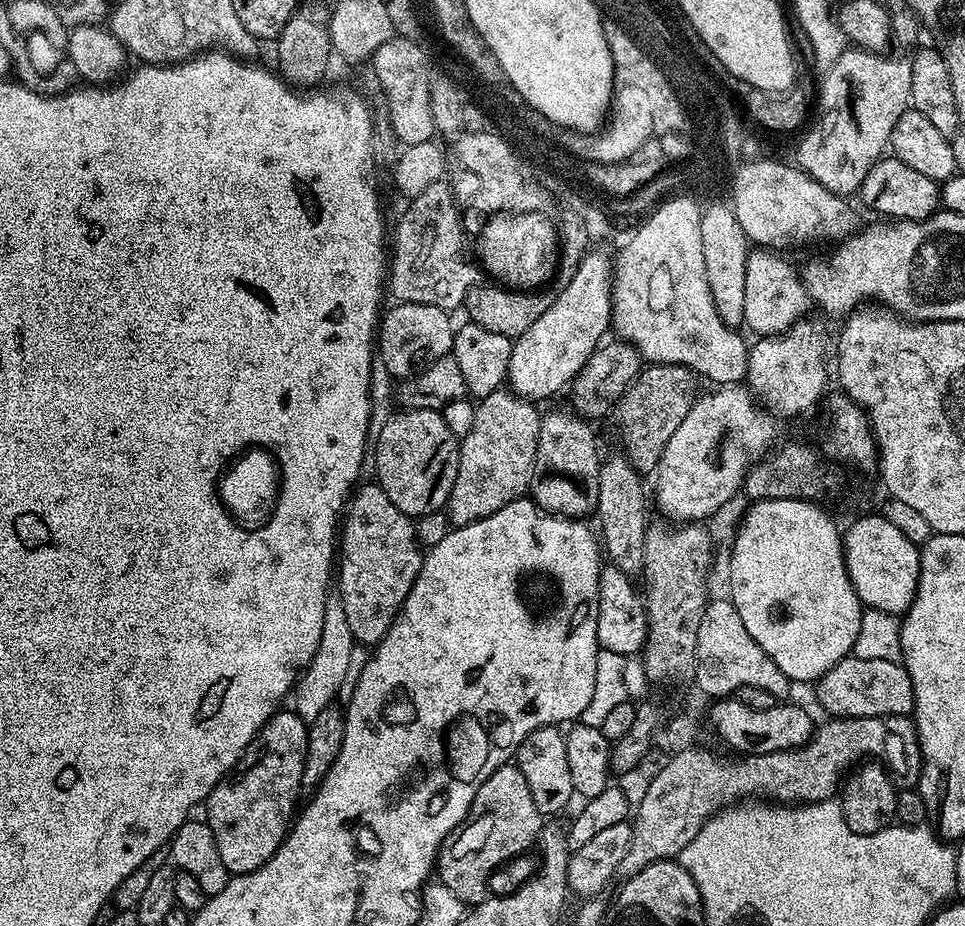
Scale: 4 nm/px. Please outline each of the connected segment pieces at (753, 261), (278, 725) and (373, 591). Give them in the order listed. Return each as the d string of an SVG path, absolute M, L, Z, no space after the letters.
M752 250L749 251L746 258L746 314L744 315L743 327L756 332L757 337L778 336L780 333L790 330L790 326L794 326L799 320L803 320L809 315L808 287L804 285L798 268L780 256L783 255L772 250Z
M277 710L262 726L262 730L250 742L250 746L242 754L236 767L224 779L219 780L208 796L206 822L214 834L214 842L218 842L218 855L232 876L241 876L261 868L278 850L294 819L298 803L296 799L302 795L300 783L302 770L306 762L306 742L308 741L308 724L295 710Z
M375 482L355 489L338 536L338 595L355 643L375 646L390 630L424 564L413 517L402 514Z

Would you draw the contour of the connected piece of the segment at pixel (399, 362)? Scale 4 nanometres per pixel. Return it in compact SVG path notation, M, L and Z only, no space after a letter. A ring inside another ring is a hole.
M429 304L391 305L393 308L383 313L378 325L378 360L384 363L384 368L396 379L396 382L411 380L431 367L434 360L449 355L452 351L454 323L447 311Z

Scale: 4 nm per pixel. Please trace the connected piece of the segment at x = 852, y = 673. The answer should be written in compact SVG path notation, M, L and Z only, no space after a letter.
M846 655L815 681L814 688L829 717L912 716L916 706L910 674L895 660Z

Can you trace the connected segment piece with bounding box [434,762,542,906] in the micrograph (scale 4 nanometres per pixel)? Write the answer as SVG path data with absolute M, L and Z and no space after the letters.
M506 763L478 786L478 794L463 824L442 842L434 865L435 875L439 883L458 894L465 906L478 905L490 895L488 879L492 871L511 856L526 851L531 844L533 847L541 832L542 817L538 806L534 806L530 785L515 763Z

